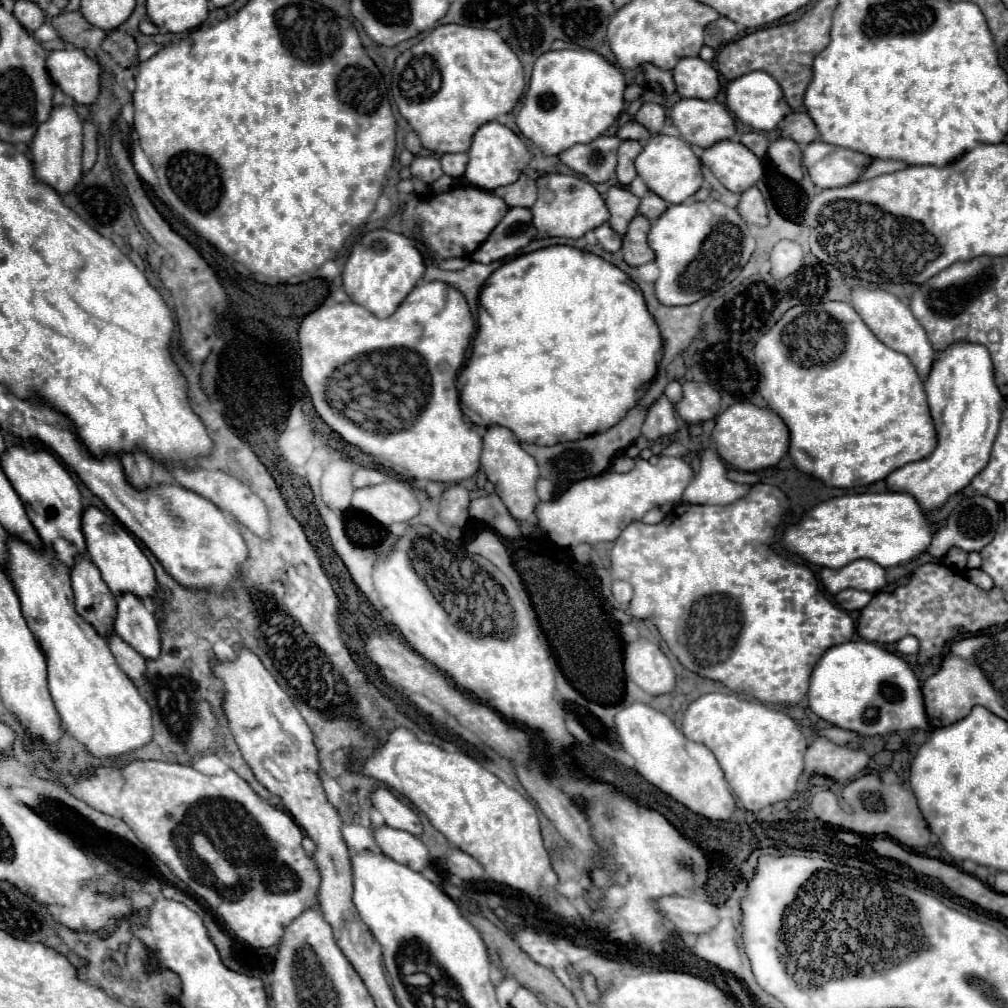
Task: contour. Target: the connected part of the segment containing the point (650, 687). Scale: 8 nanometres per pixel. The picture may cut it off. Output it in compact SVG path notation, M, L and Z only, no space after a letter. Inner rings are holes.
M639 639L625 649L627 675L649 695L667 695L675 689L675 671L659 643Z

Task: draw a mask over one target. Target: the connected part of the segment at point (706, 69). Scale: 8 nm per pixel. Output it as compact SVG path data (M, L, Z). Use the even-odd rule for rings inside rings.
M699 57L679 59L679 63L673 69L673 79L681 97L713 99L719 93L717 71Z

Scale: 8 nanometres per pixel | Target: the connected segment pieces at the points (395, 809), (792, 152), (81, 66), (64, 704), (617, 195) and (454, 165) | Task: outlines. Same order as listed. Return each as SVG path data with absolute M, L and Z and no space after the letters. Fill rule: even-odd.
M377 787L371 793L371 803L373 807L383 815L385 823L393 829L409 831L413 835L421 833L421 821L415 811L411 811L403 801L399 801L391 789L387 787Z
M777 139L769 145L769 159L779 169L779 173L787 175L793 181L801 181L801 149L791 139Z
M51 51L47 57L47 71L53 83L77 105L91 105L97 99L101 67L83 51Z
M9 535L5 547L5 571L21 601L27 627L45 655L49 693L67 733L81 741L97 759L117 757L147 745L153 735L151 709L135 683L117 665L107 639L75 611L67 565L57 559L51 545L35 547Z
M611 187L605 193L605 203L607 203L607 209L611 213L611 217L609 217L611 229L615 233L623 235L627 231L629 221L637 215L639 199L631 191L627 191L623 187Z
M455 153L455 155L441 155L441 165L445 175L451 175L459 179L467 167L467 153Z

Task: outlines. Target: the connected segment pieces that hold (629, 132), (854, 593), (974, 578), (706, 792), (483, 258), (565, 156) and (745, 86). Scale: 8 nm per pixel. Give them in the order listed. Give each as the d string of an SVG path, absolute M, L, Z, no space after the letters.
M629 121L629 123L625 123L623 127L619 127L617 137L619 137L621 141L625 141L625 139L633 139L633 141L647 141L647 139L651 137L651 133L649 133L643 125L639 125L639 123L635 123L635 121Z
M845 589L845 591L841 591L839 595L835 595L835 601L837 601L839 607L845 609L845 611L859 611L859 609L863 609L873 597L875 597L875 593L857 591L857 589Z
M980 568L968 569L965 571L965 575L973 585L977 585L979 589L985 589L985 591L989 591L991 587L993 587L993 583L991 583L991 577L985 573L985 571L981 571Z
M633 703L629 709L621 711L615 717L615 727L623 749L635 759L635 771L651 785L659 787L663 793L671 795L701 817L711 821L731 819L737 809L735 797L715 755L705 745L683 737L667 715L643 703Z
M509 209L499 227L495 227L489 239L471 255L471 261L493 263L497 259L505 259L509 255L515 255L529 241L533 241L533 237L535 227L531 223L531 211Z
M597 137L587 145L573 145L559 153L559 159L575 173L587 177L591 183L607 181L615 175L617 167L617 137Z
M753 71L739 79L733 79L725 89L725 97L727 97L727 107L735 113L735 117L741 123L745 123L757 131L775 129L777 123L791 111L783 99L783 91L781 91L779 83L765 71Z

